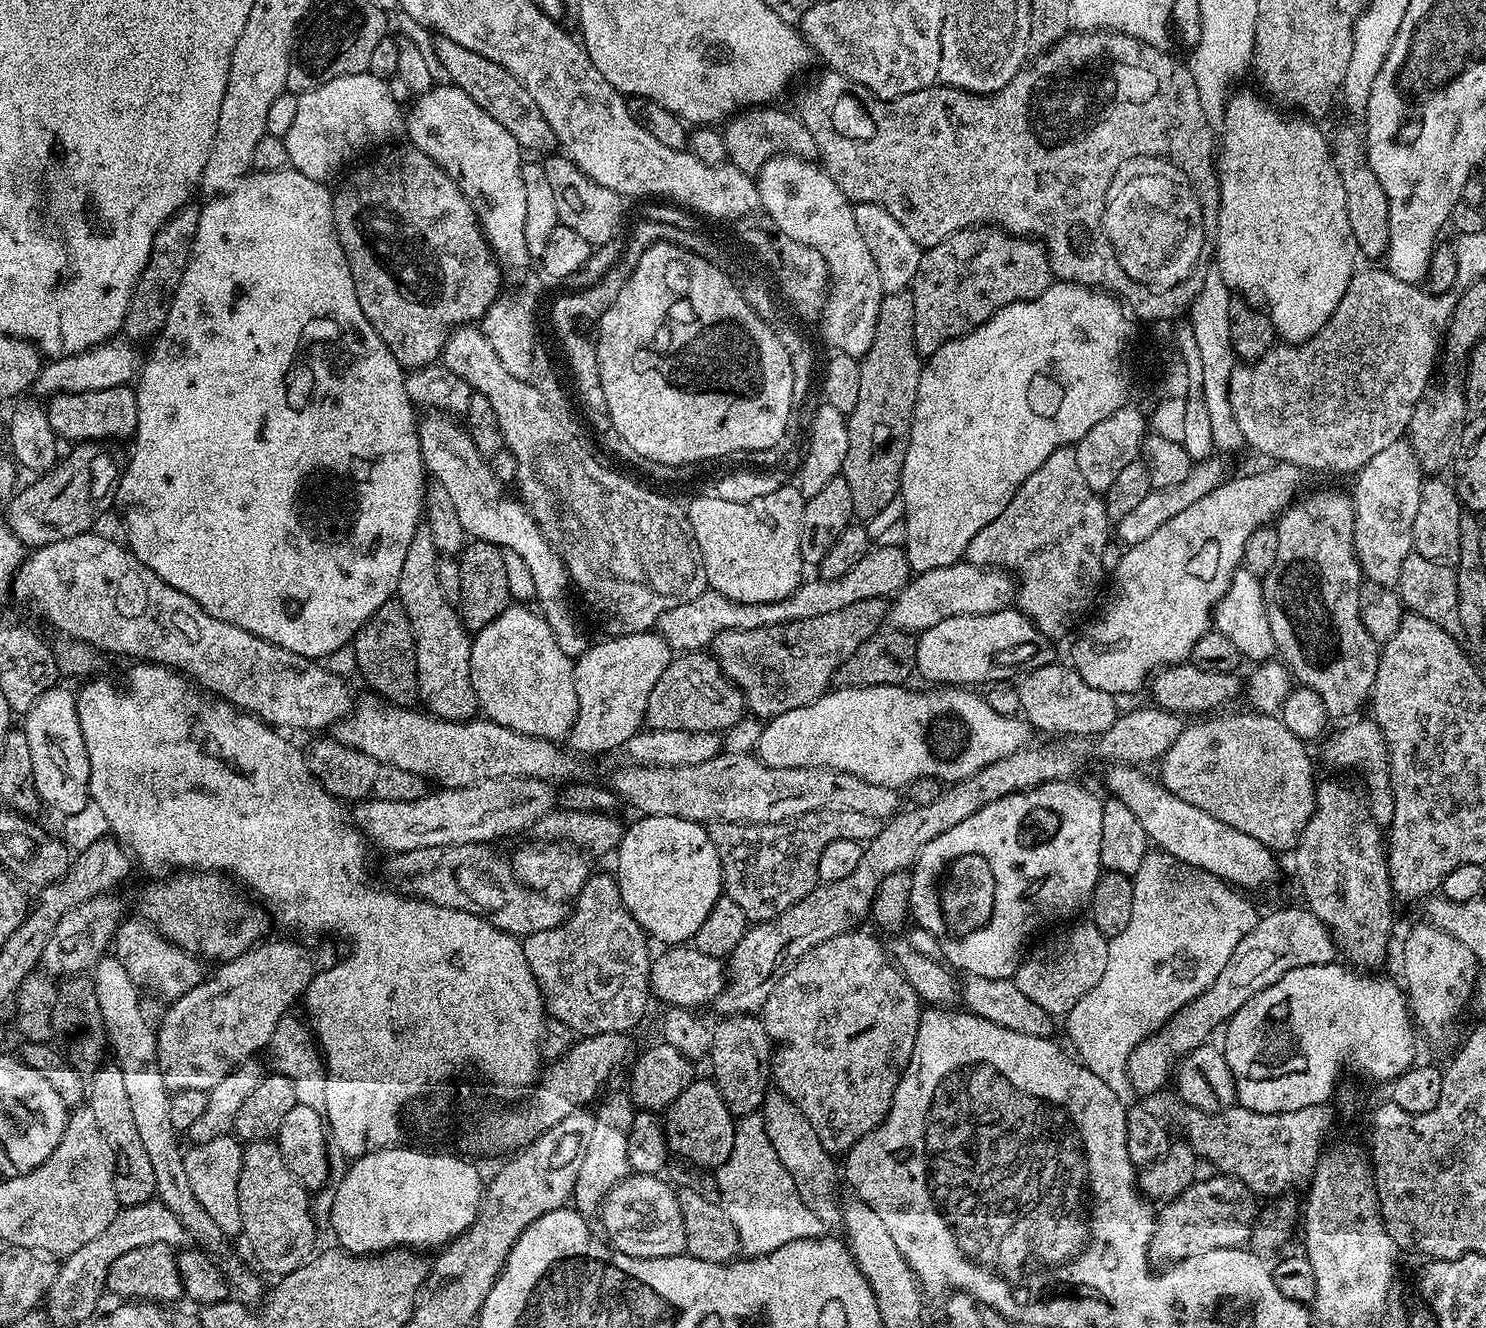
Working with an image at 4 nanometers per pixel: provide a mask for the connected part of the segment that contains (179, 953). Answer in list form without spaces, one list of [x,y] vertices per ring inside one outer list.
[[[128,918],[121,923],[114,937],[114,955],[137,985],[149,984],[165,996],[165,1001],[171,1002],[189,992],[194,986],[198,986],[201,980],[205,979],[206,972],[200,969],[201,961],[197,957],[191,952],[185,952],[177,944],[160,935],[147,920],[135,919]]]

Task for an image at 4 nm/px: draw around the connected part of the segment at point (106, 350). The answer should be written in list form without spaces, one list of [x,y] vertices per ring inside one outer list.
[[[113,338],[89,348],[86,352],[75,352],[69,356],[49,359],[43,365],[34,385],[37,397],[51,398],[60,392],[85,392],[86,390],[110,390],[114,386],[128,384],[141,371],[142,356],[135,343],[127,338]]]

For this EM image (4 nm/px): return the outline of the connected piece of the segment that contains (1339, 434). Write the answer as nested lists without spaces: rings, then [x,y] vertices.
[[[1357,274],[1352,277],[1346,294],[1342,294],[1342,302],[1338,302],[1338,306],[1328,323],[1322,326],[1322,330],[1315,332],[1309,340],[1304,341],[1299,347],[1295,344],[1277,343],[1269,348],[1267,354],[1260,360],[1244,362],[1234,368],[1232,377],[1229,379],[1228,392],[1230,406],[1233,407],[1238,429],[1244,435],[1245,445],[1250,448],[1252,446],[1264,456],[1269,456],[1269,461],[1281,464],[1297,464],[1302,470],[1314,468],[1318,472],[1330,470],[1355,474],[1366,466],[1366,462],[1370,462],[1370,458],[1374,458],[1374,454],[1379,454],[1382,450],[1386,450],[1386,446],[1391,446],[1392,443],[1405,439],[1410,426],[1410,418],[1414,414],[1414,406],[1424,397],[1424,393],[1430,387],[1428,379],[1432,376],[1432,362],[1435,358],[1437,361],[1438,358],[1438,341],[1443,337],[1448,327],[1448,320],[1452,317],[1458,296],[1455,291],[1441,292],[1428,298],[1432,300],[1414,301],[1412,308],[1380,308],[1378,301],[1368,301],[1364,297],[1362,276]]]

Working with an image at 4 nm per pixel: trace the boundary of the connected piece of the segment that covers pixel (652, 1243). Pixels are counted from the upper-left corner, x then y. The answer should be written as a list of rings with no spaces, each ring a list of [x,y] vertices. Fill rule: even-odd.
[[[630,1174],[606,1194],[598,1219],[604,1223],[607,1243],[622,1254],[634,1258],[679,1256],[684,1252],[686,1230],[677,1189],[659,1175]]]

